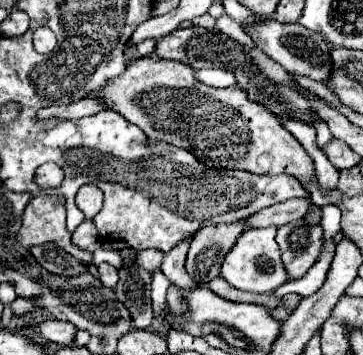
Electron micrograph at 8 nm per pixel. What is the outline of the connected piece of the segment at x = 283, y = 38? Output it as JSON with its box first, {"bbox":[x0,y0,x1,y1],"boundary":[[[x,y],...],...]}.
{"bbox":[244,19,330,83],"boundary":[[[268,19],[268,21],[260,21],[260,23],[262,25],[252,25],[252,29],[244,29],[244,31],[254,39],[254,43],[268,57],[278,61],[288,73],[306,75],[314,81],[326,83],[326,79],[330,75],[330,47],[322,39],[322,35],[308,31],[296,23],[278,23],[276,19]]]}

